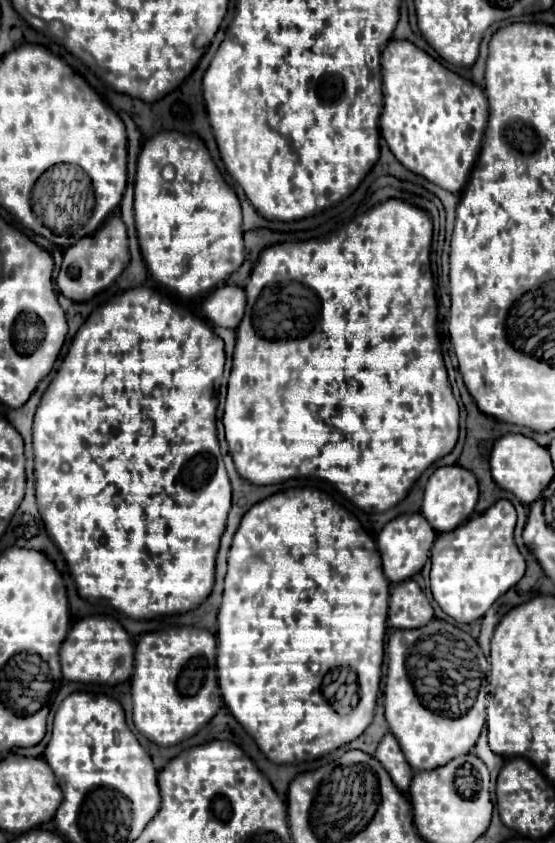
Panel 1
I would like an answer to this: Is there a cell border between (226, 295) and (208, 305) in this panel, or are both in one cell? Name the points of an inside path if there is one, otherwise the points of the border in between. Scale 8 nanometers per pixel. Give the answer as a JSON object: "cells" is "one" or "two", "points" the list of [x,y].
{"cells":"one","points":[[217,304]]}

